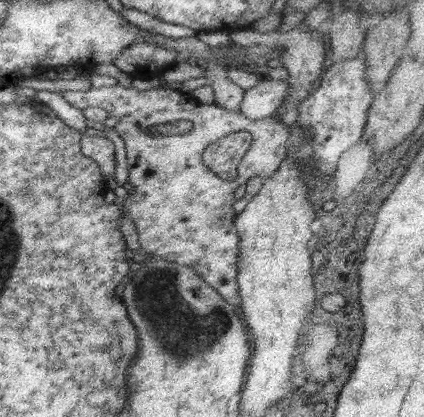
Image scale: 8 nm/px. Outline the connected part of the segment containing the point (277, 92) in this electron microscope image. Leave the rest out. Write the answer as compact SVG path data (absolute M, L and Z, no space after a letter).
M266 76L257 86L246 89L241 102L241 111L250 120L258 120L275 115L282 106L286 92L290 88L287 80L276 80Z

